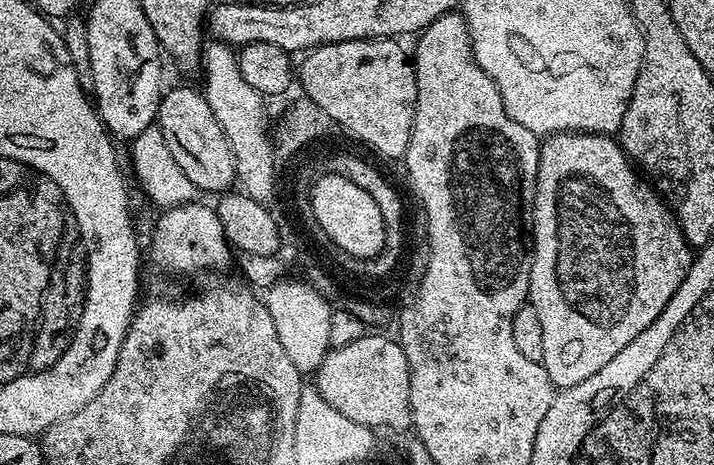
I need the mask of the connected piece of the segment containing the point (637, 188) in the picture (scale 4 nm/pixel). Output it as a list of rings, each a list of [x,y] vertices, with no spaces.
[[[557,132],[549,135],[540,145],[540,165],[536,175],[536,193],[532,203],[532,265],[530,266],[530,286],[527,303],[538,310],[538,319],[542,322],[542,363],[550,374],[553,385],[557,389],[578,386],[578,382],[586,382],[590,374],[598,374],[610,358],[622,354],[658,314],[674,298],[674,290],[682,286],[682,278],[686,278],[688,267],[694,259],[693,249],[688,239],[682,234],[680,224],[672,214],[671,208],[664,203],[659,192],[634,167],[623,148],[611,135],[594,132]]]

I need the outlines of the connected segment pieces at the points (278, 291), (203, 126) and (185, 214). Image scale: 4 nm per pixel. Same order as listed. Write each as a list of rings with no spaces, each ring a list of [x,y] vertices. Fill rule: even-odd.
[[[281,278],[272,288],[267,289],[266,303],[270,318],[274,318],[274,330],[278,330],[278,338],[290,362],[294,362],[301,374],[312,374],[332,348],[330,322],[334,308],[327,304],[324,294],[309,287],[303,279],[288,279]]]
[[[199,87],[172,88],[169,92],[167,89],[160,97],[155,124],[161,128],[179,169],[190,178],[197,193],[223,194],[237,183],[230,142],[226,142],[226,134],[222,134],[222,126],[218,126],[214,110],[210,110],[210,102],[206,102]]]
[[[183,203],[159,213],[160,221],[152,232],[152,245],[146,248],[147,259],[148,256],[152,259],[154,267],[164,272],[177,272],[180,276],[192,276],[195,272],[212,272],[233,263],[234,252],[224,238],[215,207],[208,205],[207,208],[200,203]]]

